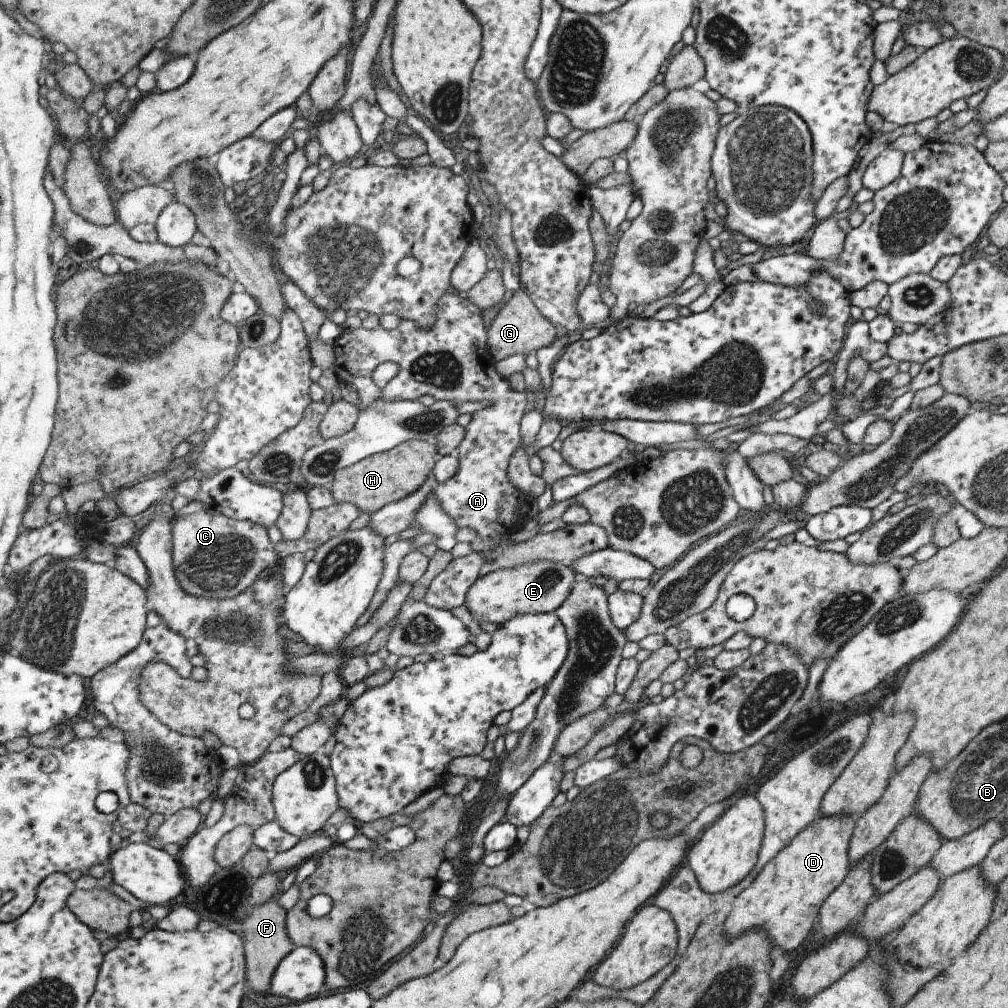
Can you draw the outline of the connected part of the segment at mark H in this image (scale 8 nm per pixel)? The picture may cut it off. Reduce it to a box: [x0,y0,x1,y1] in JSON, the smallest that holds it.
[329,441,438,515]

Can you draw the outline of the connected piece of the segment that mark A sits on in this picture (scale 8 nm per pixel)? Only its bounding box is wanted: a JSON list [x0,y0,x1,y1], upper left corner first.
[333,292,533,540]

